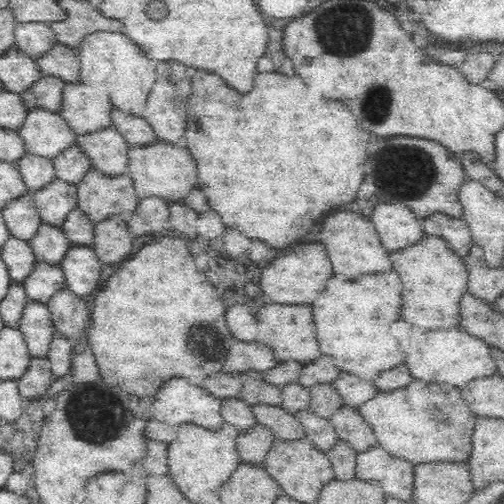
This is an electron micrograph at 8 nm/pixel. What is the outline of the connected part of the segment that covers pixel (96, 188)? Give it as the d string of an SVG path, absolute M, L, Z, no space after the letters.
M90 168L75 183L76 203L86 213L90 222L96 223L108 218L112 213L129 215L138 204L132 179L126 172L108 176Z

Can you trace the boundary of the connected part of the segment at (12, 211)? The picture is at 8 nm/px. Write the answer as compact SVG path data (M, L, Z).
M30 192L6 202L1 215L10 235L25 241L37 234L41 223Z

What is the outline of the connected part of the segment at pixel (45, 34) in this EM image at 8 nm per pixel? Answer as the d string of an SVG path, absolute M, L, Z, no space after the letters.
M16 23L14 26L14 47L32 60L42 56L56 43L55 34L47 23Z

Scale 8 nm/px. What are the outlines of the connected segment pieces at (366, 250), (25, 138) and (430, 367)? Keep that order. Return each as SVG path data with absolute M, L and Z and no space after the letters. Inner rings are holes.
M340 210L334 212L330 216L324 218L322 228L320 228L320 238L318 238L324 246L326 252L332 260L332 268L338 274L344 274L346 278L360 278L364 274L374 274L374 272L384 272L390 270L390 260L388 260L388 252L382 246L374 225L368 216L350 212L350 210Z
M44 109L27 111L16 132L24 143L25 152L47 159L72 145L75 134L58 112Z
M394 320L390 324L390 336L394 336L400 342L412 378L426 382L446 383L460 388L473 378L496 373L496 365L489 353L490 345L483 338L468 336L464 332L454 332L454 330L420 332L418 328L402 320Z

